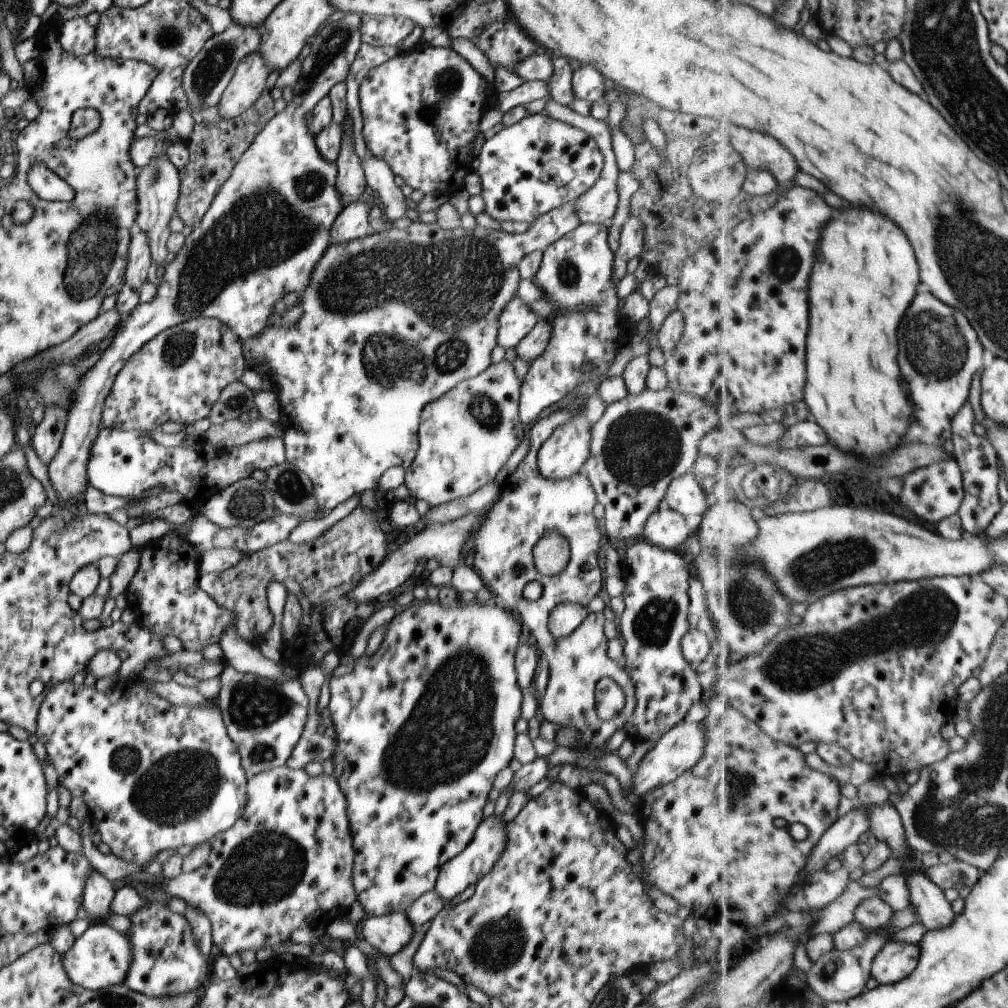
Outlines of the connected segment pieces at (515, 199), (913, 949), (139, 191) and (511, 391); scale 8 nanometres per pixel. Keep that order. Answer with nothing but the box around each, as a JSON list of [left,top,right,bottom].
[[476,112,604,223],[873,939,922,985],[136,152,180,266],[405,361,527,507]]

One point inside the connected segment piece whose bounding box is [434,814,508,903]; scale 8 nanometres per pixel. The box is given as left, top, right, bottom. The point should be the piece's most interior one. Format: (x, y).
(484, 850)

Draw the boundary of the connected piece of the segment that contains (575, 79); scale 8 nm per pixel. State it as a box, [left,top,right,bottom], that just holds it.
[571,65,607,103]

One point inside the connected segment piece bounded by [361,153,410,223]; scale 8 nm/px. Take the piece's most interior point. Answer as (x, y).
(378, 176)

